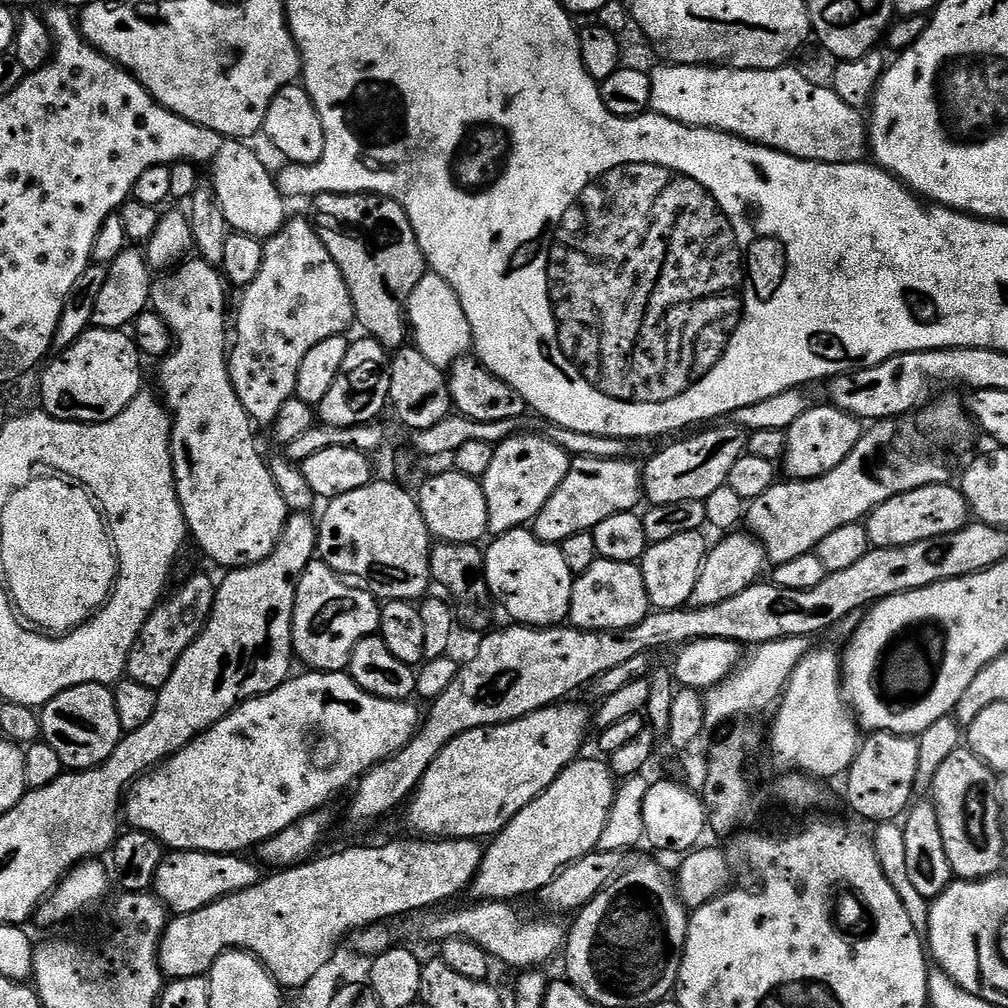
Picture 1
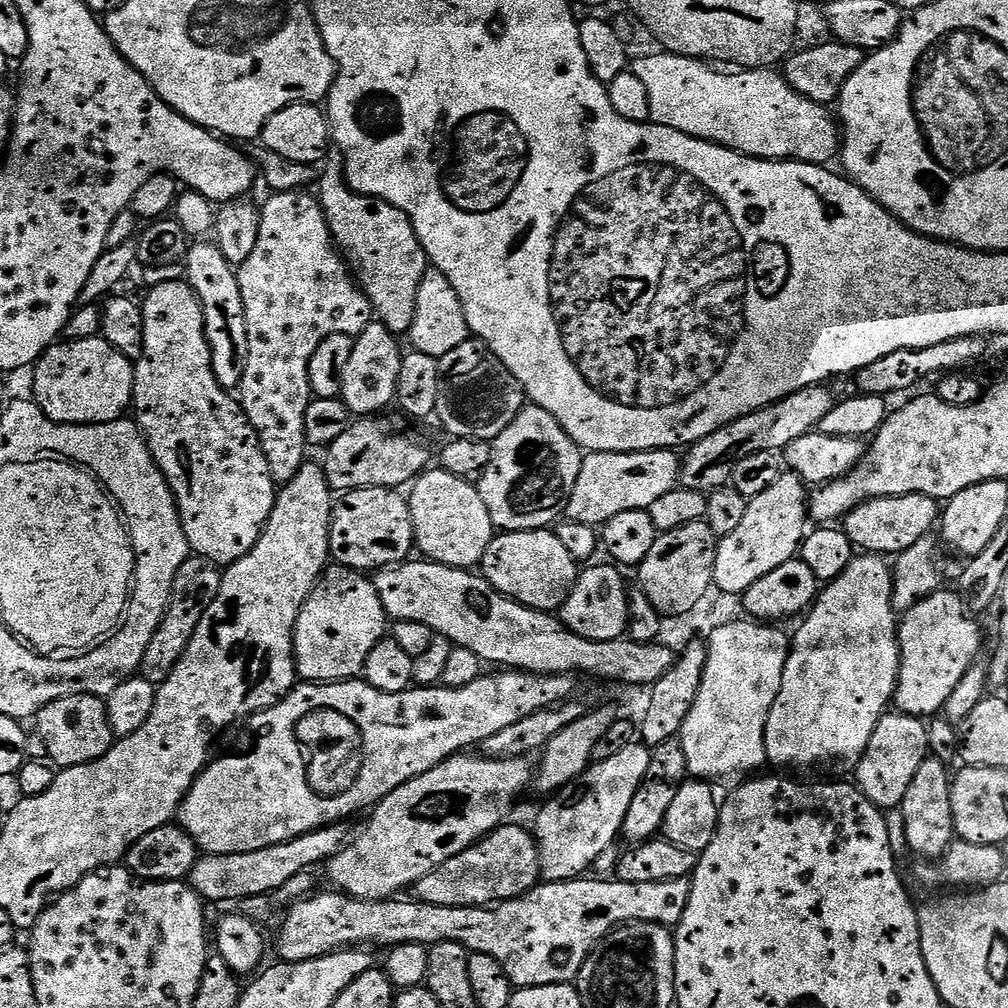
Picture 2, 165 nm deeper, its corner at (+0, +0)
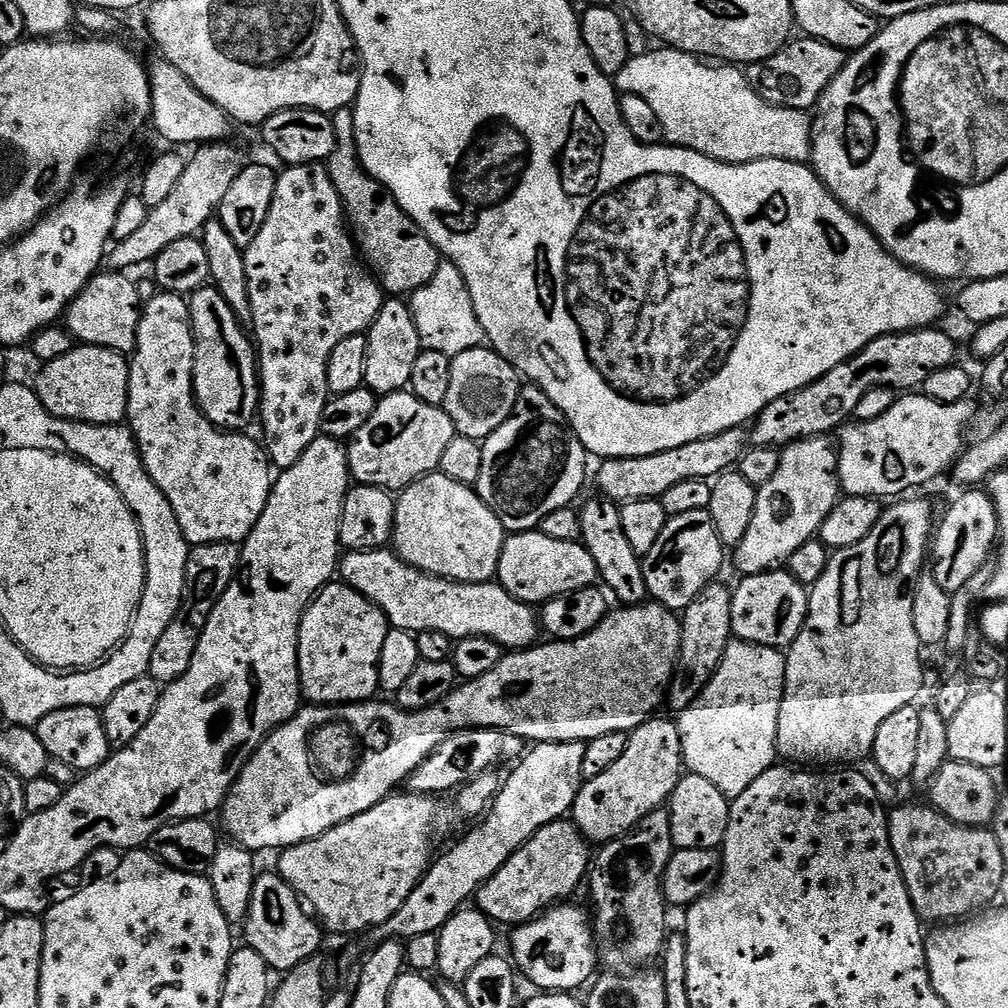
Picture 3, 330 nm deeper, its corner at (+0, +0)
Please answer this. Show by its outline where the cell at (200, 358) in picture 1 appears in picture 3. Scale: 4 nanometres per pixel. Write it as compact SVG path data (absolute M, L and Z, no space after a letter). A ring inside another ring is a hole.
M157 291L157 296L152 301L143 305L138 326L138 338L136 339L136 351L130 356L130 386L128 387L128 415L127 427L132 429L132 436L136 445L140 448L140 454L144 458L144 469L150 474L150 478L162 490L162 494L170 502L174 514L178 518L178 526L182 530L185 540L189 545L198 544L234 544L239 545L247 540L248 535L254 530L258 518L262 518L262 510L266 510L266 502L272 493L274 483L274 468L270 463L267 451L262 447L259 439L251 440L236 430L225 430L216 427L209 422L196 404L196 394L192 391L192 375L194 374L194 338L192 337L192 319L188 313L188 300L175 292Z

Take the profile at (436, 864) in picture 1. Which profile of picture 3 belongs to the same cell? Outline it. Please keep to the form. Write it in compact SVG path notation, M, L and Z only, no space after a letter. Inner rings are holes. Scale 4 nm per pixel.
M571 819L555 820L538 830L486 881L474 897L475 907L497 925L525 924L541 912L569 899L590 872L589 841L576 829Z

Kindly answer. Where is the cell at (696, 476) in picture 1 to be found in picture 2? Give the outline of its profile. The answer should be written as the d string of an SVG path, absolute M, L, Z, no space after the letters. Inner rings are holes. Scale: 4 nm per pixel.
M813 386L791 392L789 396L783 396L765 408L754 410L714 430L714 434L696 441L683 453L680 484L705 494L713 492L715 488L723 488L731 481L734 466L742 458L759 452L783 453L784 448L790 446L790 442L802 438L802 434L817 431L822 418L826 418L826 414L830 414L830 410L834 410L838 402L838 396L828 388L831 387Z

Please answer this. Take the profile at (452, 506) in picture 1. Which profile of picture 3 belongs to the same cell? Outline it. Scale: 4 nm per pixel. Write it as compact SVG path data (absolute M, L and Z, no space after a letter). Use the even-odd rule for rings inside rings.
M437 470L403 489L395 502L391 543L396 555L411 568L463 584L486 584L497 579L506 533L475 487L454 482Z

